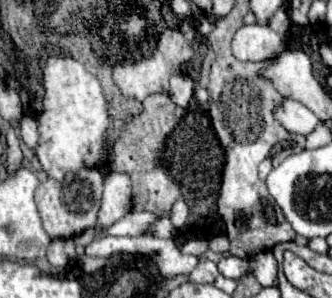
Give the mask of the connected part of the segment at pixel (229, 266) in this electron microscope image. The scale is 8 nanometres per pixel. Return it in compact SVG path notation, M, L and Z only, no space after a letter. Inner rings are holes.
M224 257L218 263L218 269L228 279L240 279L248 271L248 261L240 261L236 257Z

